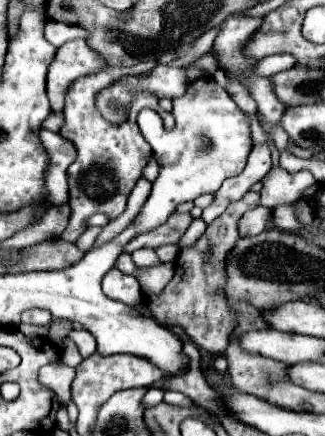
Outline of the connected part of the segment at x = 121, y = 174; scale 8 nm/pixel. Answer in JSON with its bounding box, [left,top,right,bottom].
[60,60,174,242]

